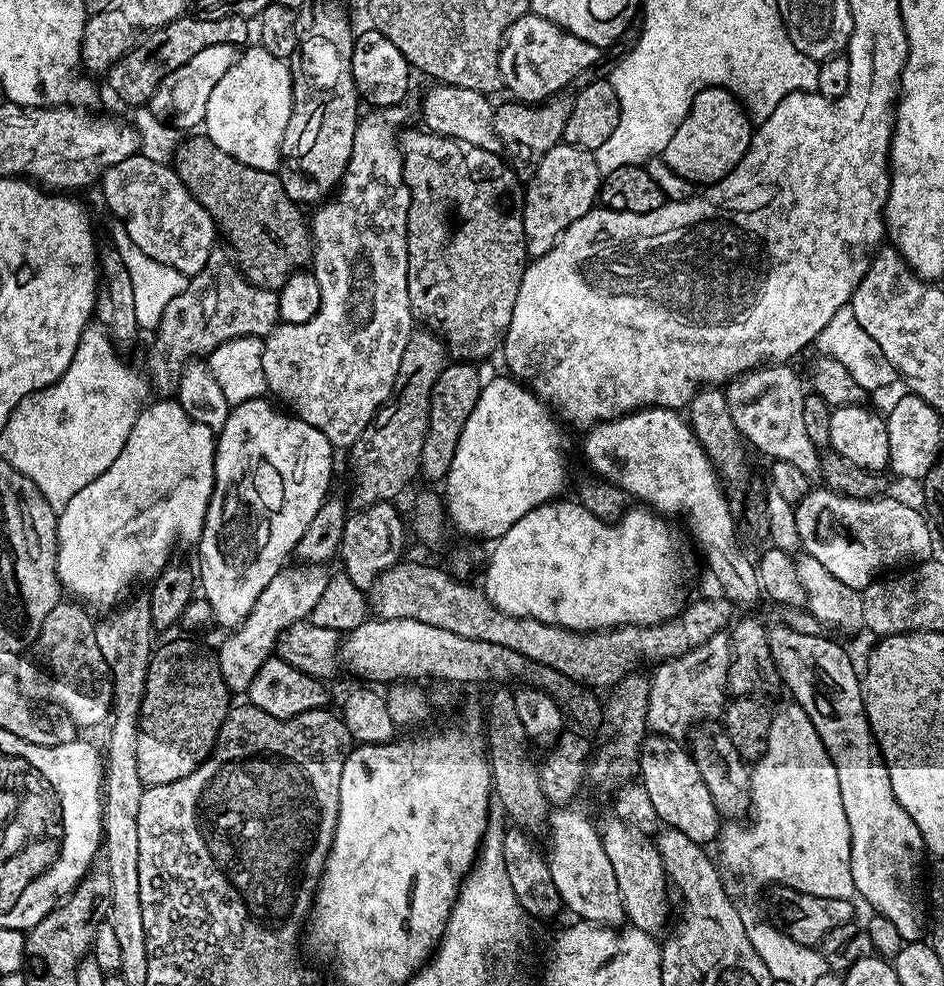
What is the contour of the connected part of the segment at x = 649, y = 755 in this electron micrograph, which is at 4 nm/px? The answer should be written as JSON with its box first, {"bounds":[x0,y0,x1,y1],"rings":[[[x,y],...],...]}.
{"bounds":[638,734,722,846],"rings":[[[648,734],[640,748],[638,780],[643,784],[650,802],[654,802],[656,819],[661,825],[678,830],[690,842],[708,846],[719,837],[722,817],[702,782],[702,774],[694,762],[691,751],[679,739]]]}

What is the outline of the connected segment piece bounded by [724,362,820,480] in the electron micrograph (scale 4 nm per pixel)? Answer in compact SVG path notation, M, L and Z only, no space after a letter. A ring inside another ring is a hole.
M784 362L761 365L729 381L724 393L730 414L741 437L752 447L768 455L769 459L790 461L810 480L820 474L820 450L807 437L803 425L806 386L799 376Z

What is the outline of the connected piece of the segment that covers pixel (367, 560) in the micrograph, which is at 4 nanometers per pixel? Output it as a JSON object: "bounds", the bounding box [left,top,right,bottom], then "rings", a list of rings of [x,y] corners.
{"bounds":[338,503,406,590],"rings":[[[395,503],[371,504],[369,508],[356,508],[355,511],[345,519],[342,538],[340,539],[340,550],[338,553],[339,567],[354,582],[354,586],[365,590],[371,588],[372,583],[378,578],[378,574],[385,572],[390,566],[401,563],[404,552],[404,532],[406,536],[406,524],[400,521],[396,513]]]}

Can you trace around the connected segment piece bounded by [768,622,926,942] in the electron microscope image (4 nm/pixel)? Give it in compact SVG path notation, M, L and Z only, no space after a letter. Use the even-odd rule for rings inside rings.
M776 622L768 628L768 645L779 679L782 684L784 680L792 695L789 697L804 711L806 718L810 718L814 730L818 730L818 738L834 762L834 770L838 774L838 794L842 794L842 810L846 810L846 822L850 822L850 874L854 878L855 895L861 896L875 915L890 918L904 941L919 941L923 937L920 935L926 932L925 921L924 924L920 921L920 908L916 905L922 900L922 876L920 880L919 872L920 863L926 857L924 836L914 818L910 818L910 814L902 810L898 798L894 798L887 763L876 745L868 716L864 713L861 673L852 665L847 650L827 640L823 634L798 634L798 630L790 630L783 622Z

